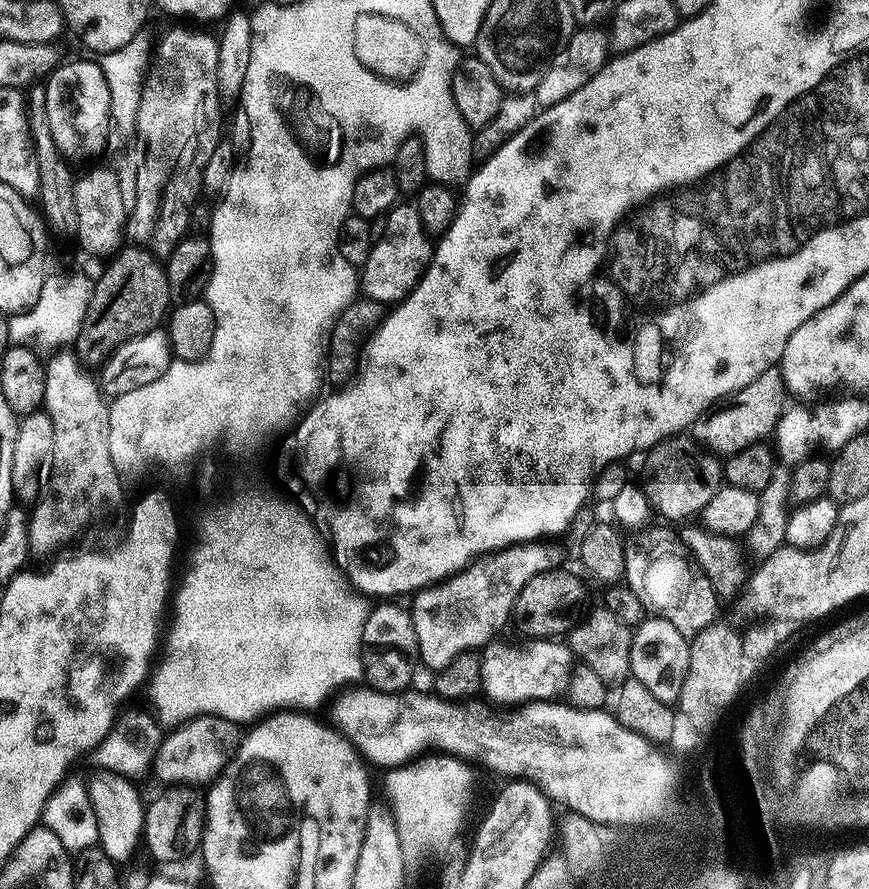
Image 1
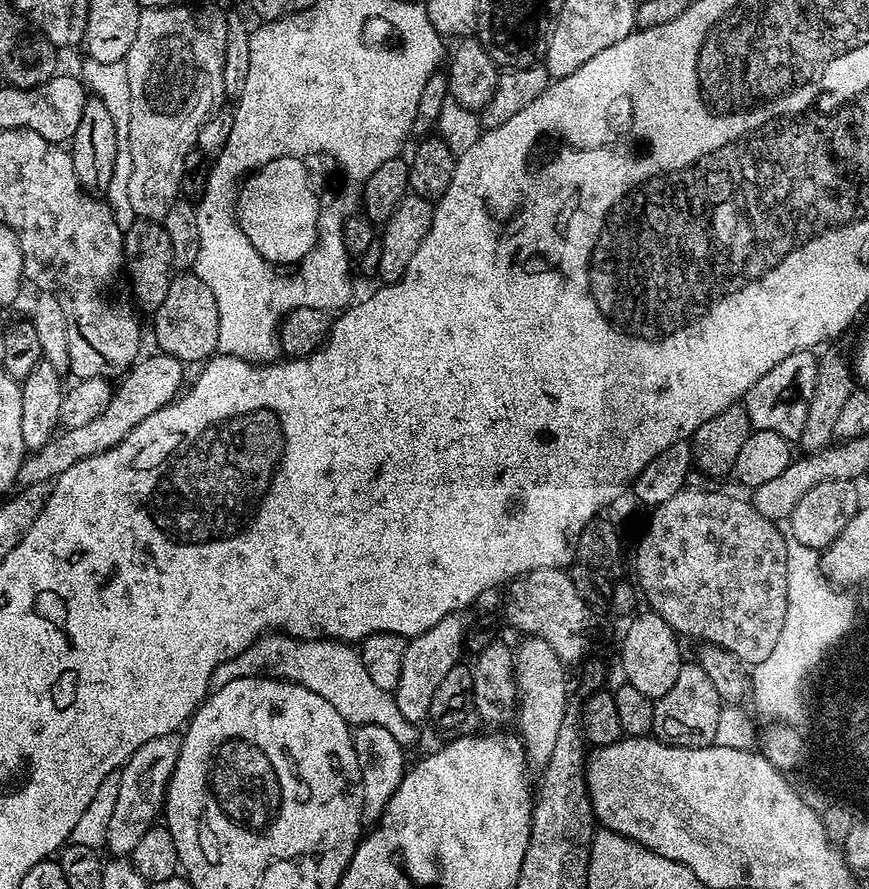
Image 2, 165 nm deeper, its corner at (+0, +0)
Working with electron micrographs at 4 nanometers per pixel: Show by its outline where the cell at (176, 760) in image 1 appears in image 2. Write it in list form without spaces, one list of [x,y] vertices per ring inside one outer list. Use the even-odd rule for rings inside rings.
[[[179,731],[170,734],[162,734],[162,738],[150,738],[150,742],[146,742],[132,755],[127,764],[119,769],[121,776],[121,785],[118,786],[118,800],[114,805],[114,814],[111,815],[109,828],[106,830],[105,845],[107,850],[112,851],[111,855],[116,858],[131,857],[134,846],[138,846],[142,834],[146,834],[146,830],[150,830],[154,826],[152,820],[152,804],[159,805],[164,799],[164,793],[168,790],[168,780],[172,777],[174,766],[178,762],[178,754],[180,753],[180,741],[182,739]]]

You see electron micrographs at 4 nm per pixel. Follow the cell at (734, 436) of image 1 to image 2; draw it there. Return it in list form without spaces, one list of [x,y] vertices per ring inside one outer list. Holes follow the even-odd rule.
[[[812,350],[790,354],[782,358],[782,362],[774,366],[774,370],[762,374],[762,378],[758,378],[754,386],[750,386],[750,390],[742,397],[742,405],[749,415],[749,422],[753,429],[774,430],[774,434],[782,434],[782,438],[790,442],[799,441],[806,424],[806,416],[810,414],[810,402],[814,398],[820,373],[816,354]]]

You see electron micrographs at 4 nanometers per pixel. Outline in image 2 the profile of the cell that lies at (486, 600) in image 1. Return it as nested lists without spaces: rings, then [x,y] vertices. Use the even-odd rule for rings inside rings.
[[[457,614],[442,618],[430,630],[420,636],[411,637],[406,646],[406,654],[402,654],[402,678],[398,678],[398,686],[394,693],[398,710],[411,724],[419,725],[428,720],[430,698],[434,698],[434,690],[438,690],[438,682],[446,678],[446,673],[456,664],[461,663],[460,652],[465,651],[465,632],[469,621],[463,620],[463,615]]]

